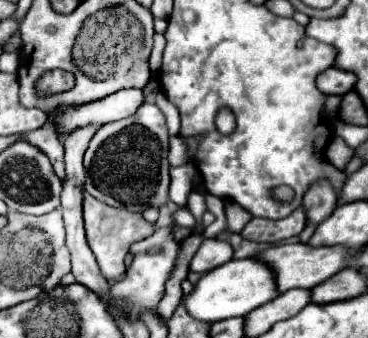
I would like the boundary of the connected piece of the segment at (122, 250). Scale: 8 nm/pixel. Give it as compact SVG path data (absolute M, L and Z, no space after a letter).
M88 194L84 196L84 222L86 222L88 246L94 252L98 266L108 282L118 280L126 272L124 260L126 260L130 246L138 240L144 240L148 234L152 234L156 230L154 224L150 224L142 218L142 214L124 212L124 208L108 208L106 204L100 204L96 198L92 198Z

